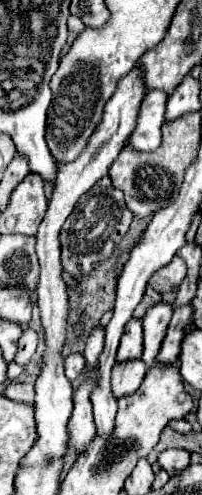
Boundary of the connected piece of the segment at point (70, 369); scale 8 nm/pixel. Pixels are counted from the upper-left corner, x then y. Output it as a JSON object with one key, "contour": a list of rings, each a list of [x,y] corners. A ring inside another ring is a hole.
{"contour":[[[73,353],[73,355],[65,357],[65,377],[69,381],[77,379],[83,373],[83,367],[85,367],[85,359],[81,353]]]}

